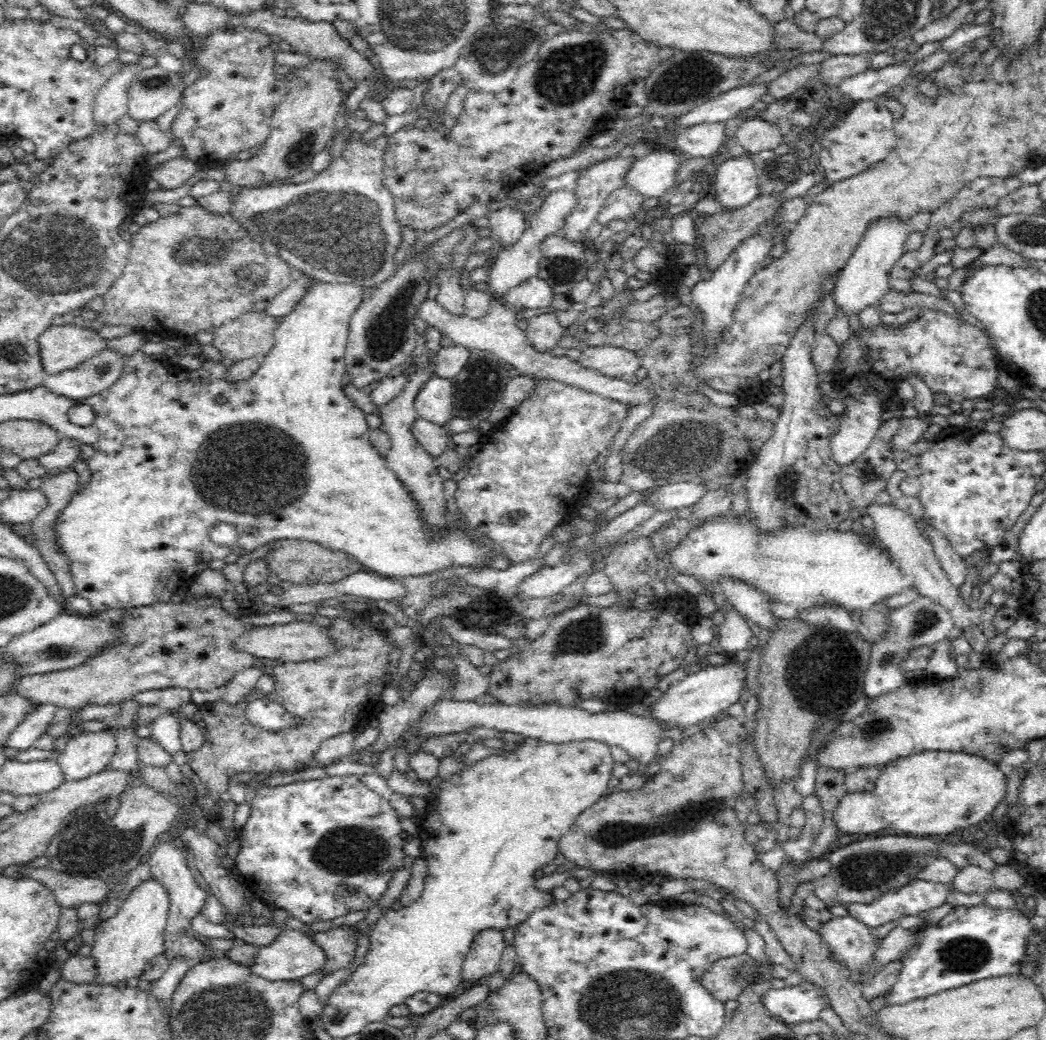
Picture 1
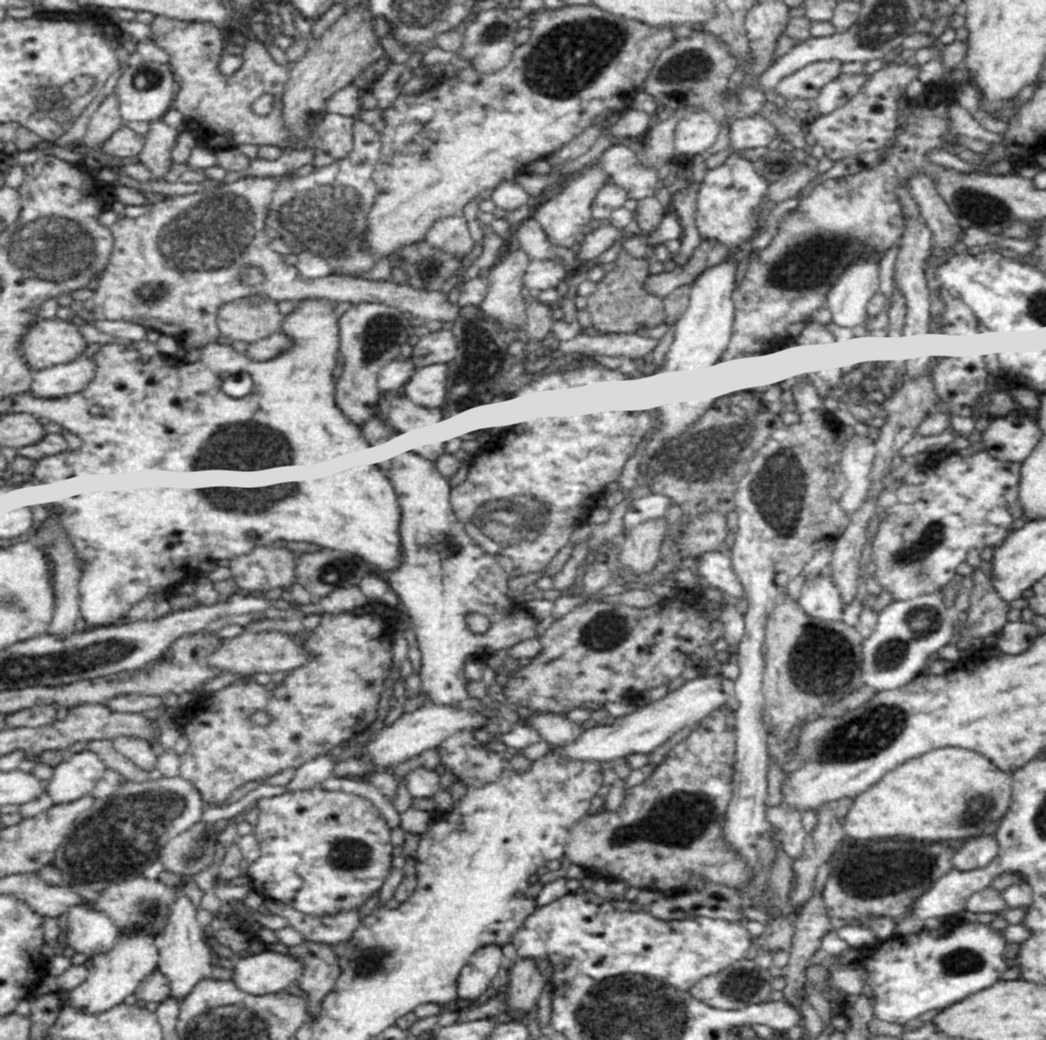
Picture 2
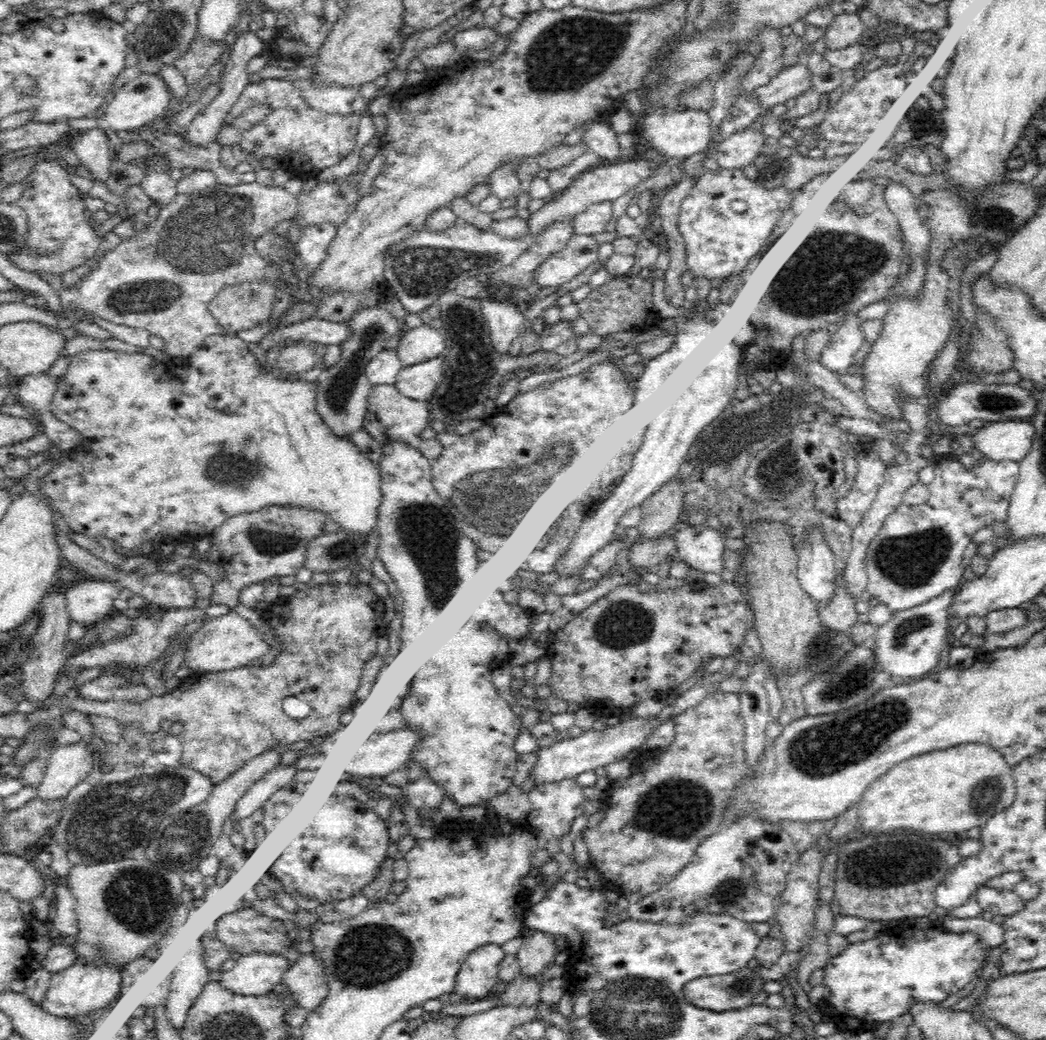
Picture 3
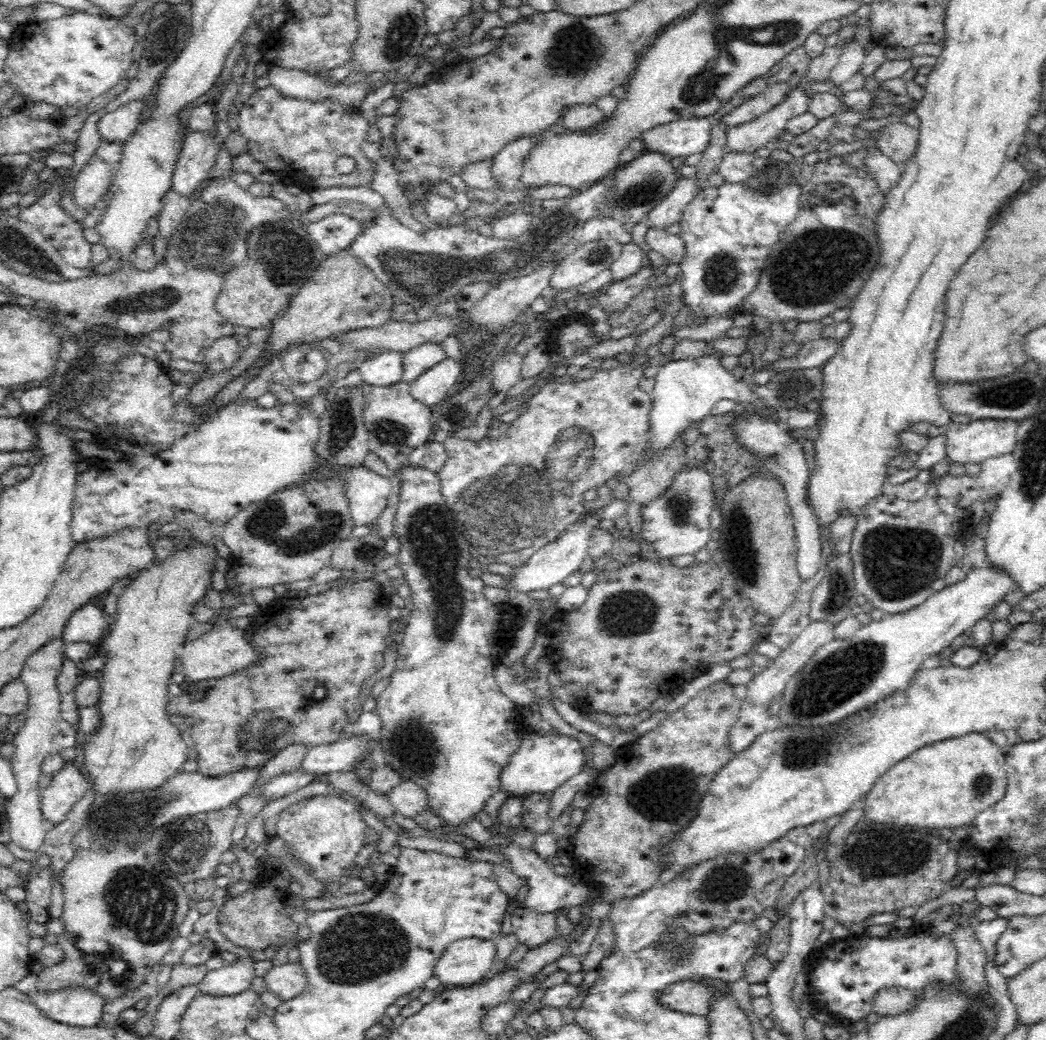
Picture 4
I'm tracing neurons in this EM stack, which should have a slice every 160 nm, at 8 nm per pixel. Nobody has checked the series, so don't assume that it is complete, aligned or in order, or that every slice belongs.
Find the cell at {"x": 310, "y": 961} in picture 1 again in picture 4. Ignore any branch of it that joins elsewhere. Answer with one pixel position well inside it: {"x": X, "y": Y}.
{"x": 234, "y": 979}

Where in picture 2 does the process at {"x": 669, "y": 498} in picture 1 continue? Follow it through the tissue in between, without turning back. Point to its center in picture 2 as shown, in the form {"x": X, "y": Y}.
{"x": 648, "y": 508}

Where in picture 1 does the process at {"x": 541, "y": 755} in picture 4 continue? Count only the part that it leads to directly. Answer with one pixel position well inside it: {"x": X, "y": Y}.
{"x": 703, "y": 695}

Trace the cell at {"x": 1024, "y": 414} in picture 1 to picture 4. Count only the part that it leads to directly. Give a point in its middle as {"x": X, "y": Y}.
{"x": 974, "y": 442}

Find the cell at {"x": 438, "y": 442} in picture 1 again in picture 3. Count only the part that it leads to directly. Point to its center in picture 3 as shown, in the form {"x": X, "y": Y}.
{"x": 390, "y": 417}

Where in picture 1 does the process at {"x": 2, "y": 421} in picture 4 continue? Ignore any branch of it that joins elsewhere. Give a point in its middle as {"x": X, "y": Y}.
{"x": 29, "y": 439}

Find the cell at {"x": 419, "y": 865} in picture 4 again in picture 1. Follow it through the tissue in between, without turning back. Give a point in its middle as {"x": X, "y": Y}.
{"x": 494, "y": 825}

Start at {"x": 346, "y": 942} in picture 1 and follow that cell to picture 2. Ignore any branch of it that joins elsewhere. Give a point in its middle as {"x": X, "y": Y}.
{"x": 322, "y": 970}

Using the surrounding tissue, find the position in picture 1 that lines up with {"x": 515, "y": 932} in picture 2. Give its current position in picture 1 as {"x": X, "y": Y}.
{"x": 514, "y": 924}

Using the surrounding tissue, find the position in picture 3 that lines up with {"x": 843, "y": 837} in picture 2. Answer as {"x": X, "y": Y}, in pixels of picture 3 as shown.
{"x": 846, "y": 834}

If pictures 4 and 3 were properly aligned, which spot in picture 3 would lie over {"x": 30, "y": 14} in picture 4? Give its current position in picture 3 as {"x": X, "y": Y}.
{"x": 27, "y": 12}

